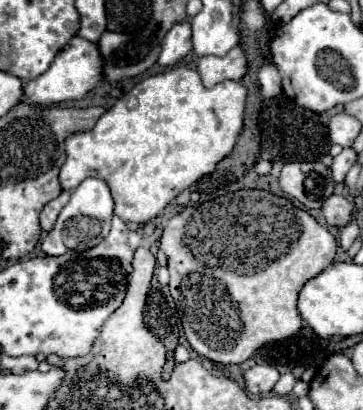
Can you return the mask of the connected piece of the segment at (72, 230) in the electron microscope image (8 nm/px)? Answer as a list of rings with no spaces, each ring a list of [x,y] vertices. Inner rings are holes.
[[[86,178],[70,196],[70,202],[60,212],[52,232],[44,236],[42,250],[48,256],[62,256],[68,252],[84,252],[98,246],[110,232],[110,220],[114,216],[114,200],[110,188],[100,178]]]

